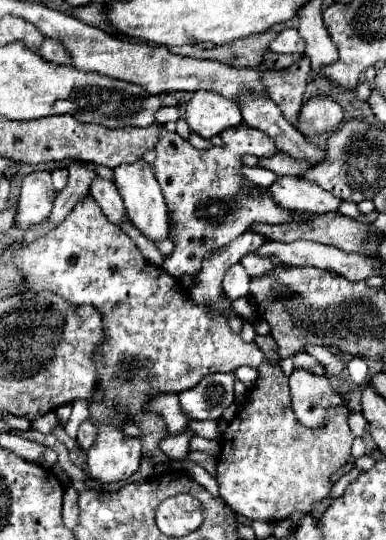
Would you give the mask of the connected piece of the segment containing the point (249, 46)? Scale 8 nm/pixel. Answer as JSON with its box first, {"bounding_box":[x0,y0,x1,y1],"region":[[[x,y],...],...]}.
{"bounding_box":[166,31,276,69],"region":[[[266,31],[260,35],[252,35],[222,47],[208,47],[204,49],[202,45],[182,45],[182,47],[166,47],[172,53],[178,55],[188,55],[188,57],[198,57],[198,59],[210,59],[210,61],[220,61],[228,63],[234,67],[246,67],[254,69],[262,63],[264,53],[270,51],[270,41],[276,37],[276,31]]]}

